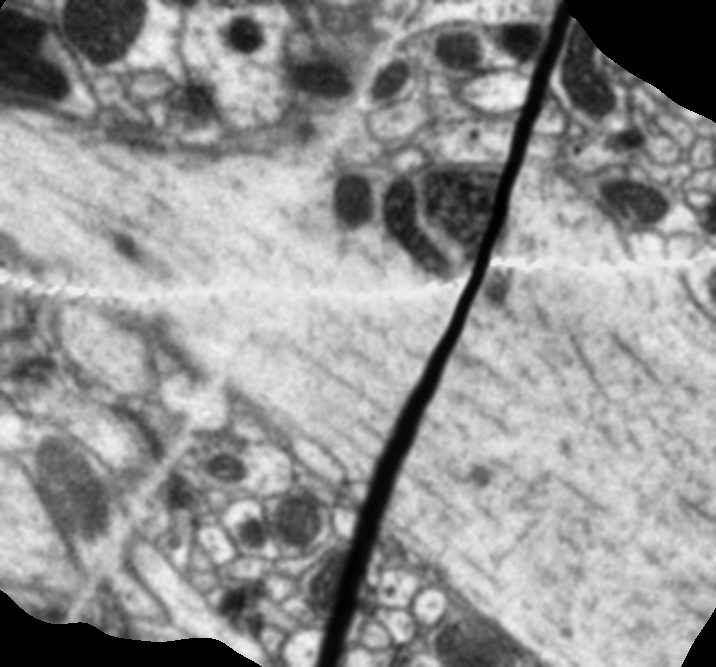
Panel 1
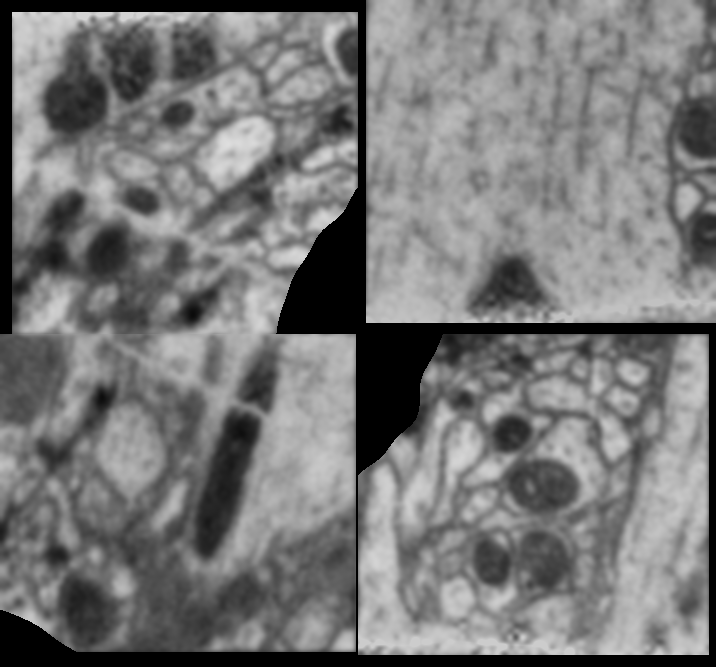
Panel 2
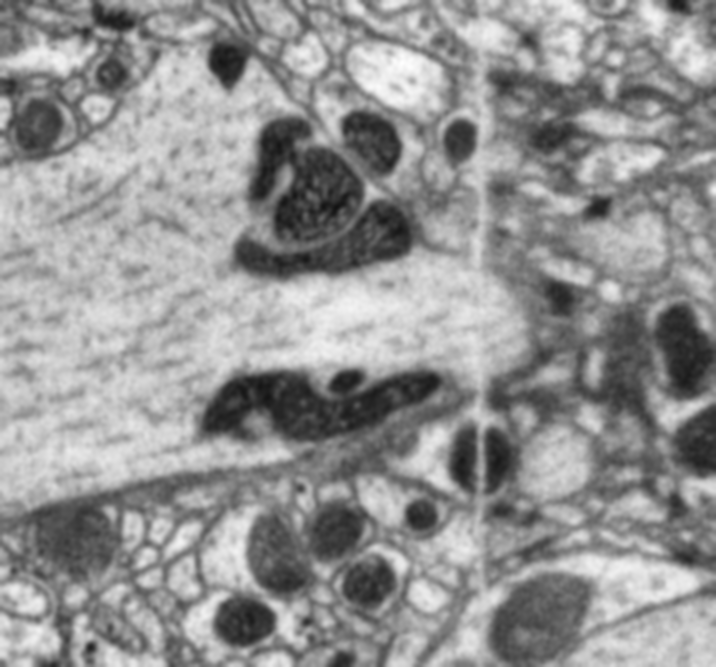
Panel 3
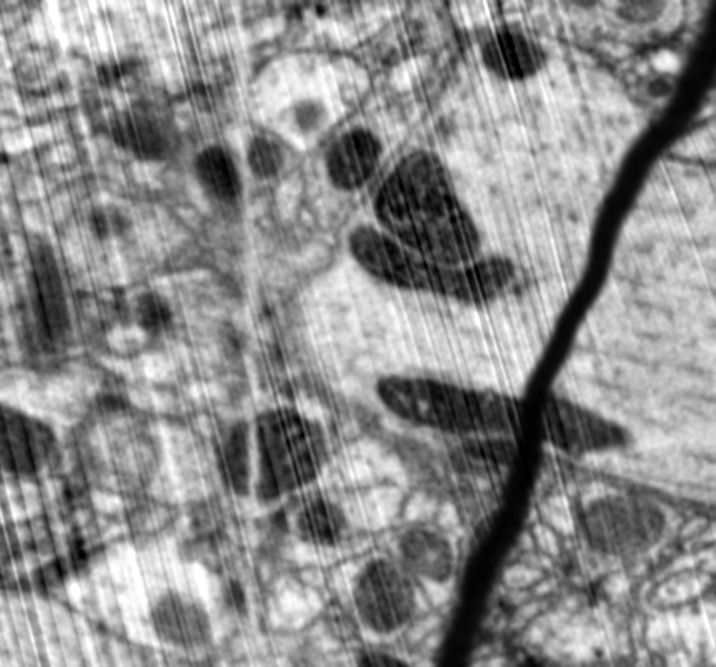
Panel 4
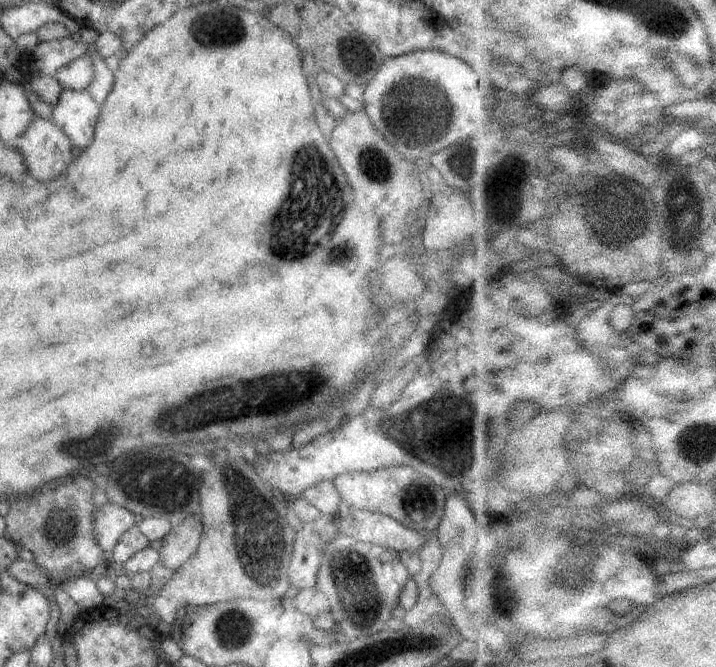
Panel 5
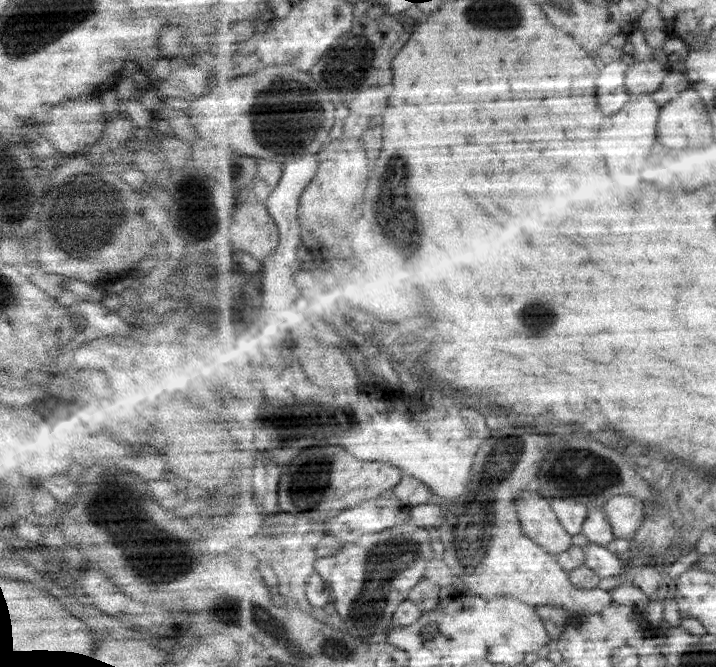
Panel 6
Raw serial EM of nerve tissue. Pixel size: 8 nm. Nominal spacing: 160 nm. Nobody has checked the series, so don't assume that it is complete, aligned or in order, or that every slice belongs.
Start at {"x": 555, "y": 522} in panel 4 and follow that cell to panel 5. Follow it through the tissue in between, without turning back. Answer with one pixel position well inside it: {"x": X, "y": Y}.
{"x": 108, "y": 522}

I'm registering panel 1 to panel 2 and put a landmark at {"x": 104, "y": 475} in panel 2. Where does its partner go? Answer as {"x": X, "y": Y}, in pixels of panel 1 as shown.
{"x": 88, "y": 346}

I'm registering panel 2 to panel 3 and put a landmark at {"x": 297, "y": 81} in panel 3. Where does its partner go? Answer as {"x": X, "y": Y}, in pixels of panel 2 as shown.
{"x": 254, "y": 68}

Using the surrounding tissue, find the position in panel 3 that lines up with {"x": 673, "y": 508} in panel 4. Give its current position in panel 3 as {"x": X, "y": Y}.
{"x": 25, "y": 515}

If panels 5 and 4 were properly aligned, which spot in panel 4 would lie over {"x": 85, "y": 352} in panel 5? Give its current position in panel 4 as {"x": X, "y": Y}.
{"x": 607, "y": 342}

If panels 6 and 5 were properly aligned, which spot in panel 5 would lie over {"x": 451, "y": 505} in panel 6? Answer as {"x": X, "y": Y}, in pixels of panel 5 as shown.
{"x": 275, "y": 510}

